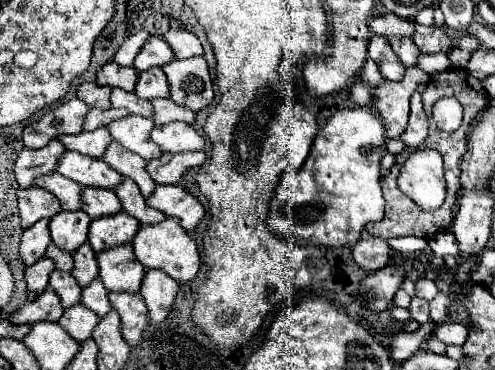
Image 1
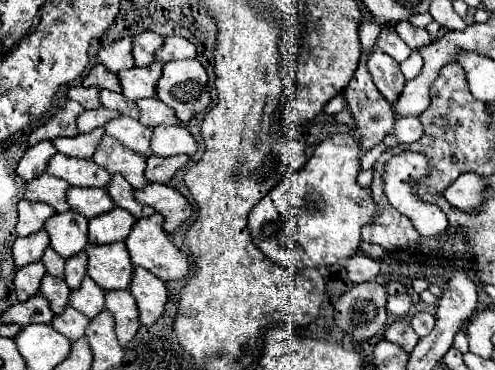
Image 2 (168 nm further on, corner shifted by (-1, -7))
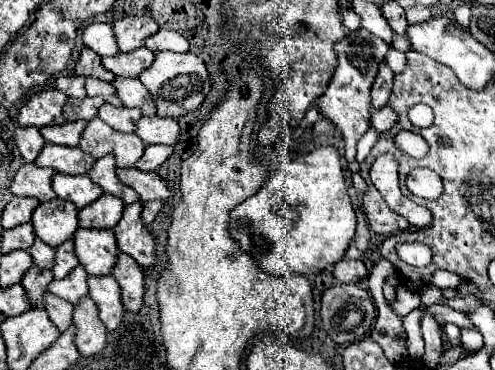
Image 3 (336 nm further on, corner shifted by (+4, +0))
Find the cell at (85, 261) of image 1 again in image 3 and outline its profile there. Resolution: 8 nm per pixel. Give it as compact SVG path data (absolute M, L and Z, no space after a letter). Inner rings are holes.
M65 241L59 247L55 247L55 263L51 267L51 273L55 279L67 277L75 265L79 265L79 261L73 253L73 241Z

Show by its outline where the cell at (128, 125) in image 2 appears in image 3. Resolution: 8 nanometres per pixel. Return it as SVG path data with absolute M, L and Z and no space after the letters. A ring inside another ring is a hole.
M103 103L99 107L99 119L103 119L107 125L121 133L135 131L135 123L141 119L141 109L133 107L113 107L111 103Z

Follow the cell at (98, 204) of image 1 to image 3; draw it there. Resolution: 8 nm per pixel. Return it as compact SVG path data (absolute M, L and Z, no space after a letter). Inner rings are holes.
M53 175L53 191L57 193L59 199L71 201L77 205L77 209L87 207L93 203L97 197L103 195L101 187L93 181L89 181L87 175Z

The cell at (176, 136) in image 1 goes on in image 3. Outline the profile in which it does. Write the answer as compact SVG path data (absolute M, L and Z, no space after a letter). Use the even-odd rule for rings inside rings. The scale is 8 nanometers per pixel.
M141 117L137 121L137 131L145 145L175 145L179 137L179 125L175 119L163 119L163 117Z

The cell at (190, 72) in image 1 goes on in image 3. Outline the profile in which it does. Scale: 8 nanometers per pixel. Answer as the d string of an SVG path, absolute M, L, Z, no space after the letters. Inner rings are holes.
M173 51L155 53L155 61L139 75L139 81L149 89L157 107L157 115L171 117L171 119L177 119L189 111L195 111L211 89L207 67L193 53L173 53Z

